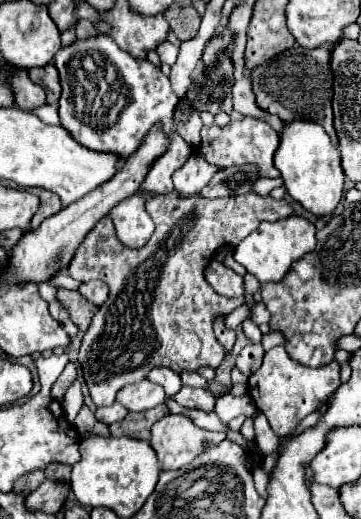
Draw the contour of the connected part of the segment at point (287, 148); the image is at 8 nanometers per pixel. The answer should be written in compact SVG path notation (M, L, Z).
M312 121L286 123L280 135L280 147L276 151L274 165L282 173L284 187L294 201L298 201L306 211L314 213L320 219L332 215L332 211L338 207L342 199L344 173L340 167L340 153L330 143L330 137L326 135L320 123Z

